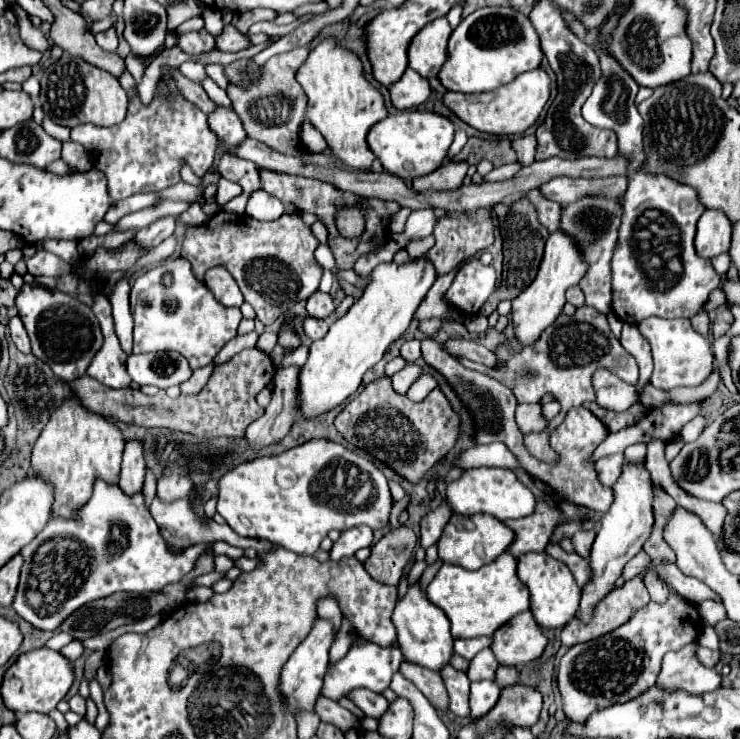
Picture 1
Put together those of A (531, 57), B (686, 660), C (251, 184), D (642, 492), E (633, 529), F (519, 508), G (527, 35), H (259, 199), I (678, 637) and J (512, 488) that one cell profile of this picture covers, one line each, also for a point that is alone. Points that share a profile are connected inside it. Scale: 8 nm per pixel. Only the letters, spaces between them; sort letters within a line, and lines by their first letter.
A G
B
C
D E
F J
H
I

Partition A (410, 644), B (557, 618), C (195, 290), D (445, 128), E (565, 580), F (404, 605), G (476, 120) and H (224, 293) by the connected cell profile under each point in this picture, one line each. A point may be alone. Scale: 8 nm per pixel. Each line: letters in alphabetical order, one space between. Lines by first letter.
A F
B E
C
D
G
H

